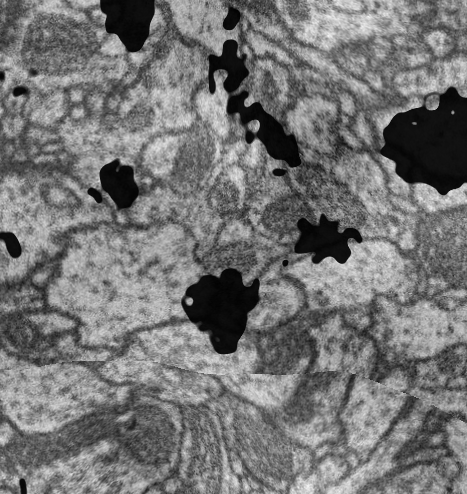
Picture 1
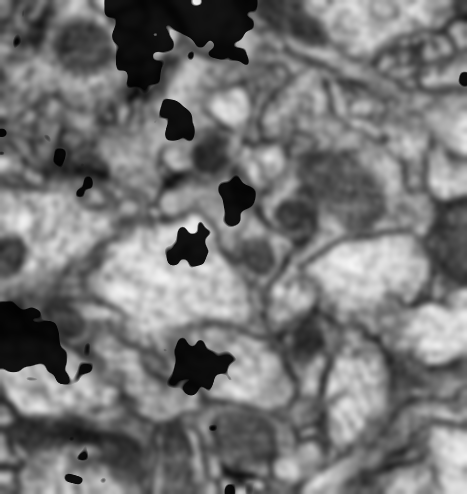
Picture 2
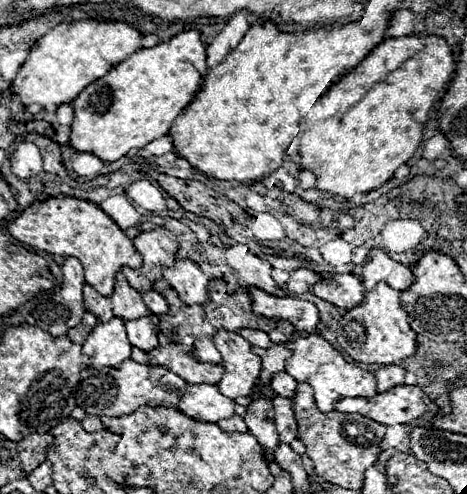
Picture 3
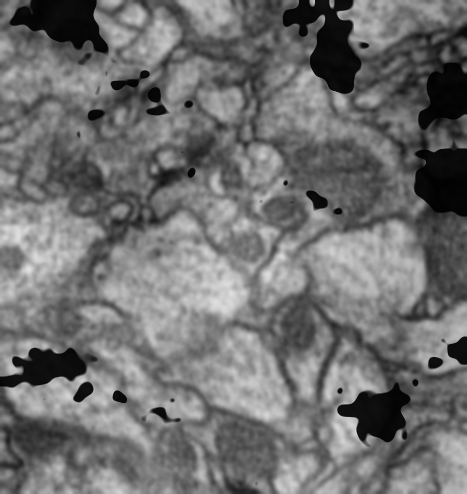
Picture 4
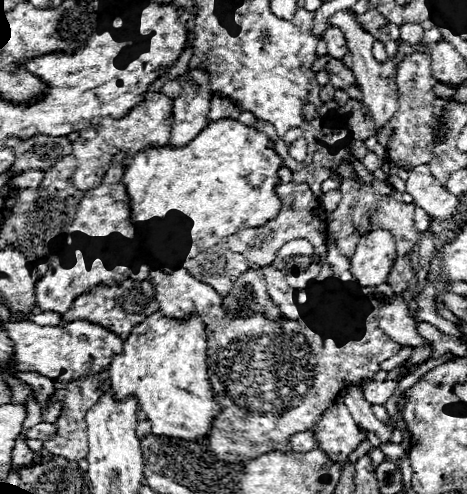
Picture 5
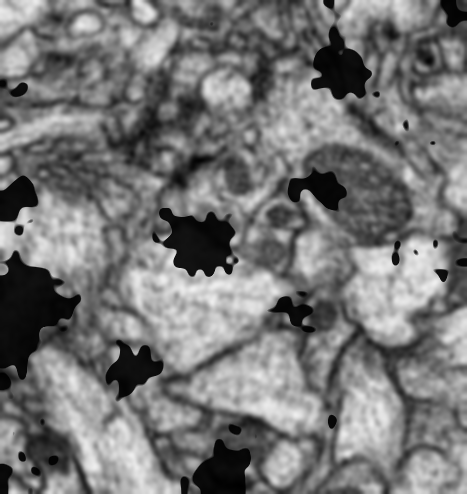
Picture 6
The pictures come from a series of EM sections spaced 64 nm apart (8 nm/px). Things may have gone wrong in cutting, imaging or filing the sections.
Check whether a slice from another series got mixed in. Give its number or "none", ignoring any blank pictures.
3

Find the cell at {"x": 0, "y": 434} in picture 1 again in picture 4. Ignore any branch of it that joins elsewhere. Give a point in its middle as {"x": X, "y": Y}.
{"x": 6, "y": 418}

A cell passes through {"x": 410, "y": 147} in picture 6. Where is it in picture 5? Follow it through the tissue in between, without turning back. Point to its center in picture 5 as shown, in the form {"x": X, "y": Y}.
{"x": 302, "y": 442}

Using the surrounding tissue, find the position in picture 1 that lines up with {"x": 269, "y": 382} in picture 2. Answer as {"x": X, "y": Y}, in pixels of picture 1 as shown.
{"x": 290, "y": 393}

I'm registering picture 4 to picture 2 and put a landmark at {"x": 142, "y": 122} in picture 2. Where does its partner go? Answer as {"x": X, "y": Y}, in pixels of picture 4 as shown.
{"x": 138, "y": 122}

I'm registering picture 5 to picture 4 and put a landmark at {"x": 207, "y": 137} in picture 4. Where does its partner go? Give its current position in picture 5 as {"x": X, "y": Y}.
{"x": 339, "y": 241}

